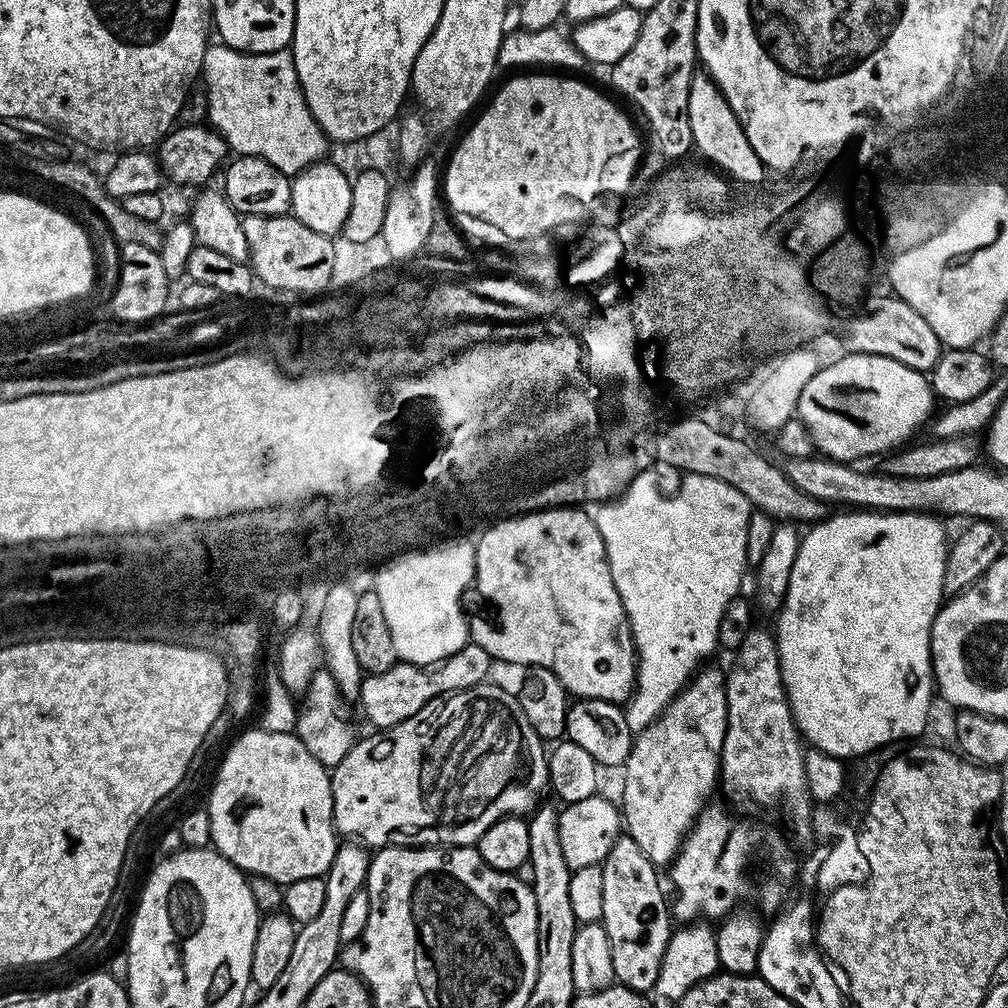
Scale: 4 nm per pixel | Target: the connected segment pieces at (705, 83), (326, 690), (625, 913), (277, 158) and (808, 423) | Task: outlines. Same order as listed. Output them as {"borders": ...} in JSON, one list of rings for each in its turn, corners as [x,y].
{"borders":[[[[700,70],[692,77],[690,94],[692,99],[688,101],[688,113],[695,151],[700,151],[706,159],[713,160],[721,168],[721,173],[729,172],[734,179],[741,180],[744,184],[762,183],[766,166],[758,158],[758,154],[754,154],[754,146],[750,146],[744,128],[707,72]]],[[[327,670],[318,671],[314,678],[310,678],[310,686],[302,693],[298,704],[294,735],[300,739],[302,746],[306,746],[306,750],[310,750],[310,754],[314,754],[314,758],[318,758],[318,762],[322,762],[322,766],[329,770],[336,768],[338,762],[342,762],[342,758],[350,754],[358,739],[357,713],[354,708],[352,713],[348,704],[351,704],[349,697],[342,694],[338,682],[334,682],[334,674]]],[[[621,834],[610,846],[610,854],[606,854],[602,870],[602,918],[599,923],[606,930],[606,938],[610,942],[610,962],[614,962],[615,983],[641,994],[651,993],[654,982],[658,982],[658,970],[662,970],[662,958],[666,954],[666,946],[674,931],[674,920],[670,915],[670,904],[664,901],[664,892],[660,889],[660,880],[656,877],[657,865],[642,854],[642,849],[634,838]]],[[[216,42],[209,46],[204,55],[202,84],[203,80],[208,98],[207,119],[236,156],[257,156],[291,178],[303,168],[321,163],[329,155],[330,141],[318,126],[314,114],[310,114],[291,51],[249,54],[238,52],[223,42]]],[[[861,352],[847,355],[833,364],[825,363],[810,378],[797,400],[795,415],[810,430],[817,453],[829,460],[860,462],[856,460],[891,453],[908,442],[903,440],[931,419],[936,395],[923,373],[896,359]]]]}

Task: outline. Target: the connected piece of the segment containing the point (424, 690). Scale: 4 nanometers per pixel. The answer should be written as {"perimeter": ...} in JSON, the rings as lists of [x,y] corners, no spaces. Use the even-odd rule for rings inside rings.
{"perimeter":[[[471,642],[465,644],[463,650],[458,654],[454,654],[448,660],[443,660],[439,666],[433,667],[431,670],[419,664],[398,662],[393,668],[386,670],[382,674],[365,675],[364,680],[360,683],[358,703],[360,703],[361,709],[359,708],[359,711],[362,716],[362,711],[364,711],[365,718],[374,727],[380,728],[376,730],[387,730],[406,722],[406,718],[418,714],[418,710],[422,710],[422,706],[426,706],[432,700],[441,699],[454,692],[465,692],[466,689],[474,687],[475,684],[485,683],[489,679],[488,671],[492,667],[494,667],[494,661],[490,653],[482,650],[482,646]]]}

